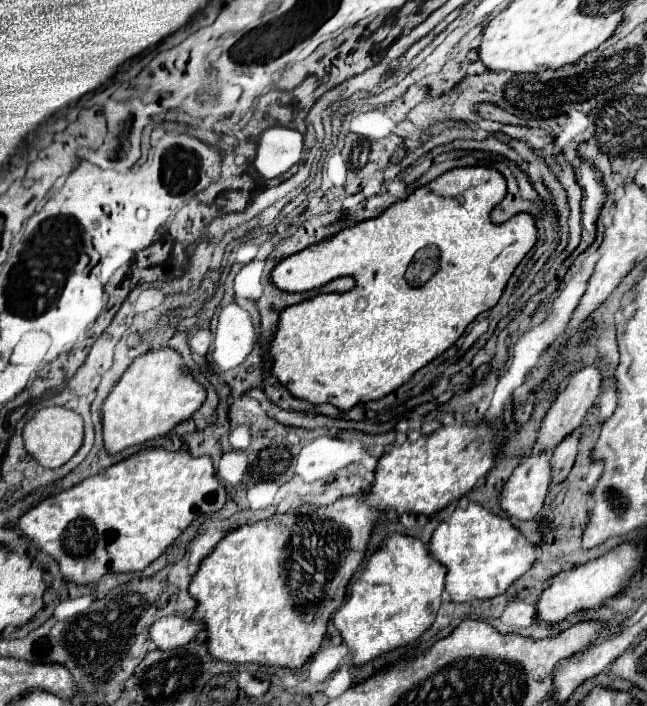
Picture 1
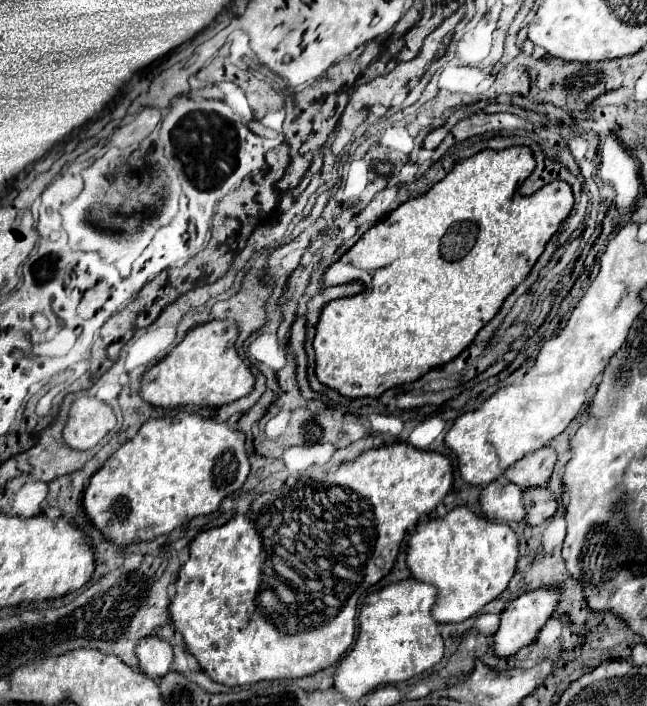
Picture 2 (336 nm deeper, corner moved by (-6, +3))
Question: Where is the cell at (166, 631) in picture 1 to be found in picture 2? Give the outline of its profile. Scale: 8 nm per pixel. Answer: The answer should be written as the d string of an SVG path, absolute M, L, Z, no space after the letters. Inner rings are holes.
M146 636L138 642L136 656L140 660L140 670L150 678L158 678L170 672L172 644L158 636Z

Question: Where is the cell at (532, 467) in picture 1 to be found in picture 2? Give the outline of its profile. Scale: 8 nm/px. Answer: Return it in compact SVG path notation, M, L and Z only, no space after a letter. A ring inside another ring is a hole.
M494 480L480 494L482 512L492 520L522 522L526 516L526 506L522 502L524 490L508 480Z

